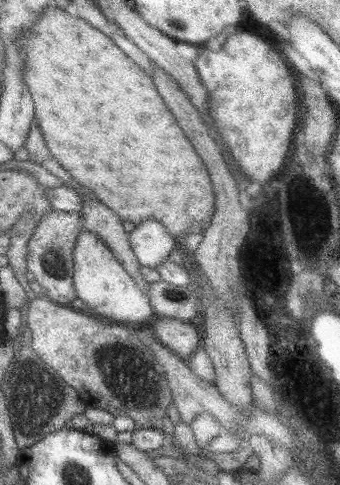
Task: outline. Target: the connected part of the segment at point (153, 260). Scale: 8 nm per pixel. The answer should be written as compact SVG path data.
M145 219L129 233L129 242L140 266L156 268L176 247L175 237L155 219Z

